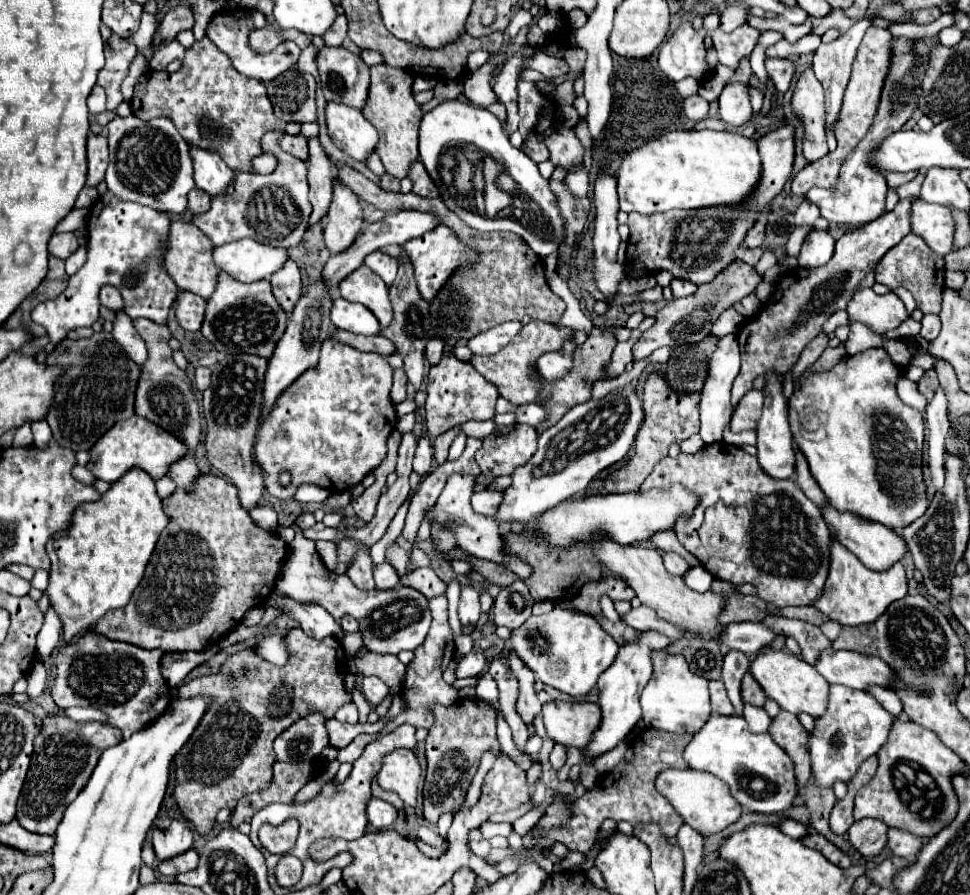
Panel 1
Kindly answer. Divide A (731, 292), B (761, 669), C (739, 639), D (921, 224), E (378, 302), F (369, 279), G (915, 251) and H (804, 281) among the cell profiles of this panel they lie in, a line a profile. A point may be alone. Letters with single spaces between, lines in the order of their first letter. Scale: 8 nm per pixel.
A
B
C
D
E F
G
H

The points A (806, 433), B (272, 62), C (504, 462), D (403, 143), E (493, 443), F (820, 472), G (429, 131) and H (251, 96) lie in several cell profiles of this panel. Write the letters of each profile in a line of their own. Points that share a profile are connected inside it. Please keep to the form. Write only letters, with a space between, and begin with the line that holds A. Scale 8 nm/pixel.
A F
B
C E
D
G
H

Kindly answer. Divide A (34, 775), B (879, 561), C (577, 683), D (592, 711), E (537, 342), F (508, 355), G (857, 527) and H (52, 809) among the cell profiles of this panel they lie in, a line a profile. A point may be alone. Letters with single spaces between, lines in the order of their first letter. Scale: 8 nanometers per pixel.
A H
B G
C
D
E F

